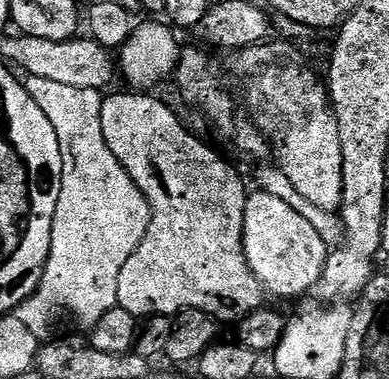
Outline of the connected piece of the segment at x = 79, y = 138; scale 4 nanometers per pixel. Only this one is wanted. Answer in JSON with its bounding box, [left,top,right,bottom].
[28,78,152,324]

